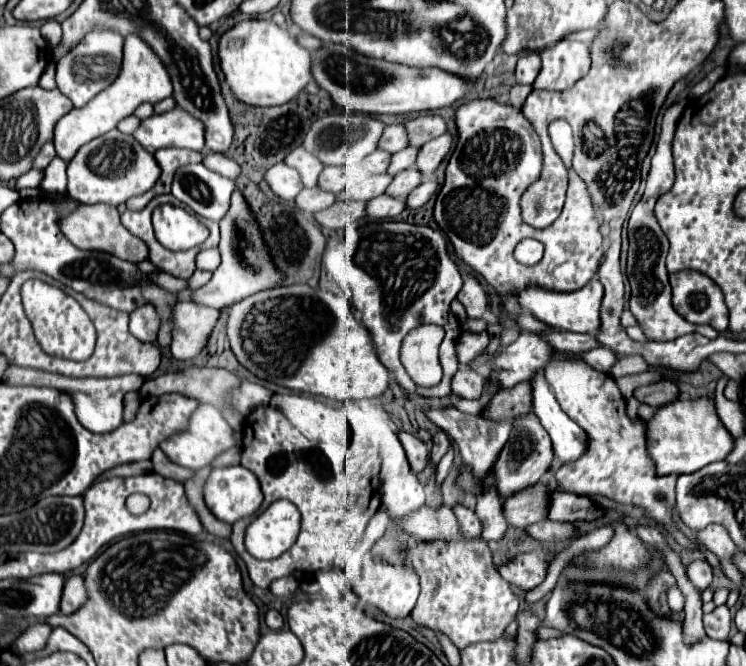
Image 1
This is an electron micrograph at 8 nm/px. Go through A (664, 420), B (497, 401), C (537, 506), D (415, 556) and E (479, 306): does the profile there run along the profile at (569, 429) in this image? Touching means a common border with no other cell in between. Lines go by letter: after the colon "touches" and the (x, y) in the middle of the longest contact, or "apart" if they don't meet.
A: apart
B: touches (530, 395)
C: apart
D: apart
E: apart

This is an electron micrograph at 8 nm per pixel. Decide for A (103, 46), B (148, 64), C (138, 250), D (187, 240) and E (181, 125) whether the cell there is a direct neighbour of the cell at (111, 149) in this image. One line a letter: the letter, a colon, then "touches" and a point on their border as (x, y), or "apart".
A: apart
B: touches (90, 141)
C: touches (96, 203)
D: apart
E: touches (142, 145)

